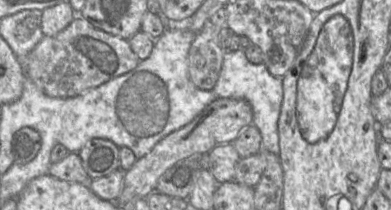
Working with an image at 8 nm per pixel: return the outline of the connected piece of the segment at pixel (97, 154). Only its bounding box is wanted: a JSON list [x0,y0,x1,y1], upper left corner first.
[78,138,120,179]

